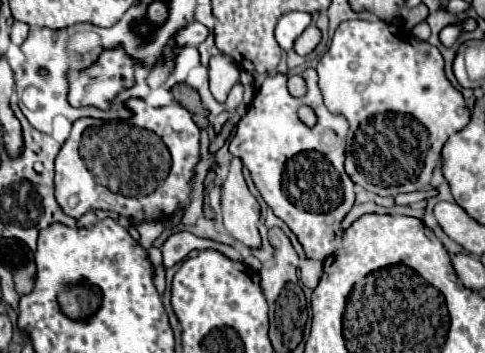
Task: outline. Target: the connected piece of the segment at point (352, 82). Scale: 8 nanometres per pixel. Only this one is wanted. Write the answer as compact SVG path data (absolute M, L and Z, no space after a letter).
M347 20L339 24L329 50L317 64L317 74L325 106L329 112L341 114L349 122L345 160L349 178L379 196L425 190L431 172L439 164L441 146L449 136L461 130L461 126L469 124L469 108L463 94L447 80L441 52L429 42L415 38L409 30L389 22Z

